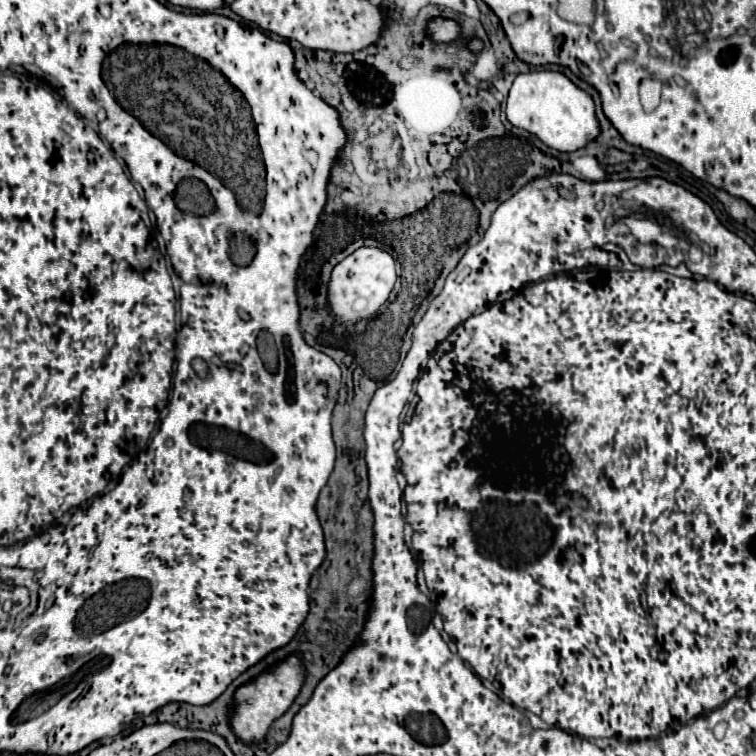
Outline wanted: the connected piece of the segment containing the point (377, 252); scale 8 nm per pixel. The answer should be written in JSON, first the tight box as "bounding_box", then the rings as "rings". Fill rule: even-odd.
{"bounding_box":[327,247,397,323],"rings":[[[359,247],[331,271],[327,285],[327,305],[337,323],[359,323],[373,317],[379,307],[389,299],[389,293],[397,281],[395,257],[383,247]]]}

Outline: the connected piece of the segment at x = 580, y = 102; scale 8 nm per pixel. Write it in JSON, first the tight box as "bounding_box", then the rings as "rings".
{"bounding_box":[507,71,599,153],"rings":[[[531,71],[517,75],[507,97],[507,119],[511,125],[537,135],[545,145],[567,153],[585,147],[599,135],[591,97],[563,73],[555,71]]]}

